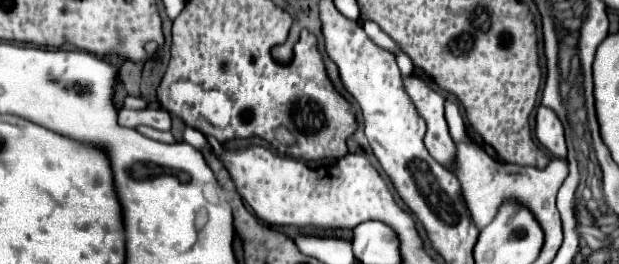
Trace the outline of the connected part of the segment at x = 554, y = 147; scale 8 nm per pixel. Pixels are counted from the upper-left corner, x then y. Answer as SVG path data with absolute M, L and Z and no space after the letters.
M540 107L536 115L536 127L534 127L536 139L540 145L554 157L566 159L566 141L564 141L564 129L556 113L548 107Z

